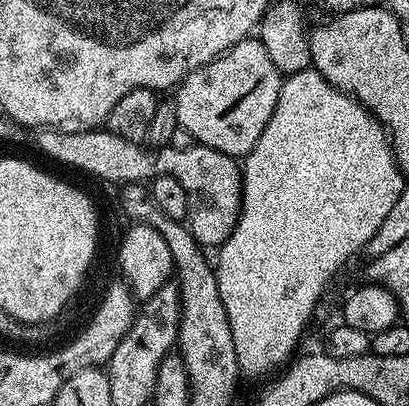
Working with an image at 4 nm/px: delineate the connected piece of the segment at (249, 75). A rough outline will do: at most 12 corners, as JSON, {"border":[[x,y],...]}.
{"border":[[245,38],[178,83],[179,127],[245,159],[283,74]]}

